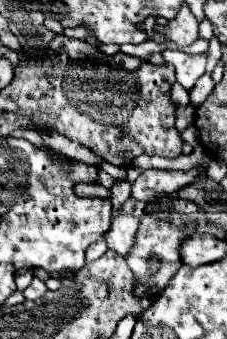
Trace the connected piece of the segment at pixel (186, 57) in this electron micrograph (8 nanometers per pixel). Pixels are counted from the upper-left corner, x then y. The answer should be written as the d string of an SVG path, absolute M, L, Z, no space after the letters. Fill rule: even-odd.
M165 50L163 52L165 62L171 62L175 66L177 82L183 84L185 90L191 90L197 78L205 72L207 54L185 54L179 50Z

